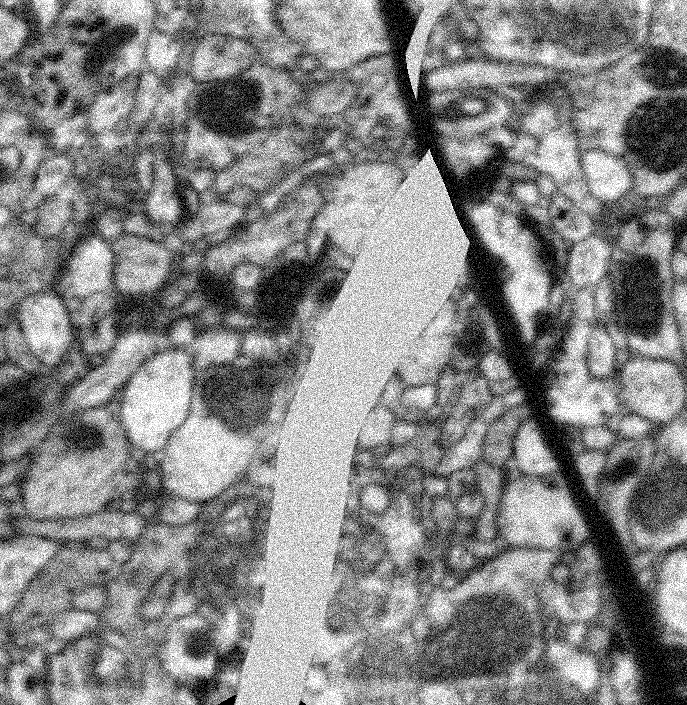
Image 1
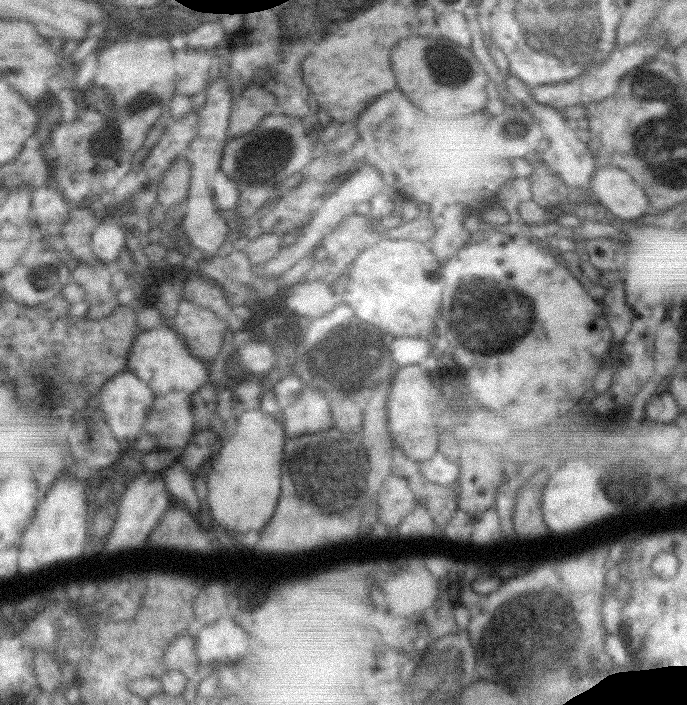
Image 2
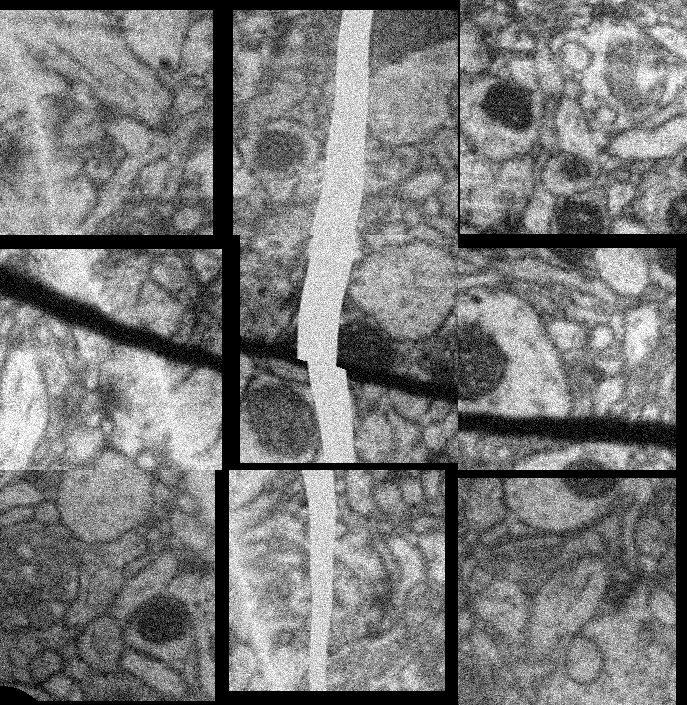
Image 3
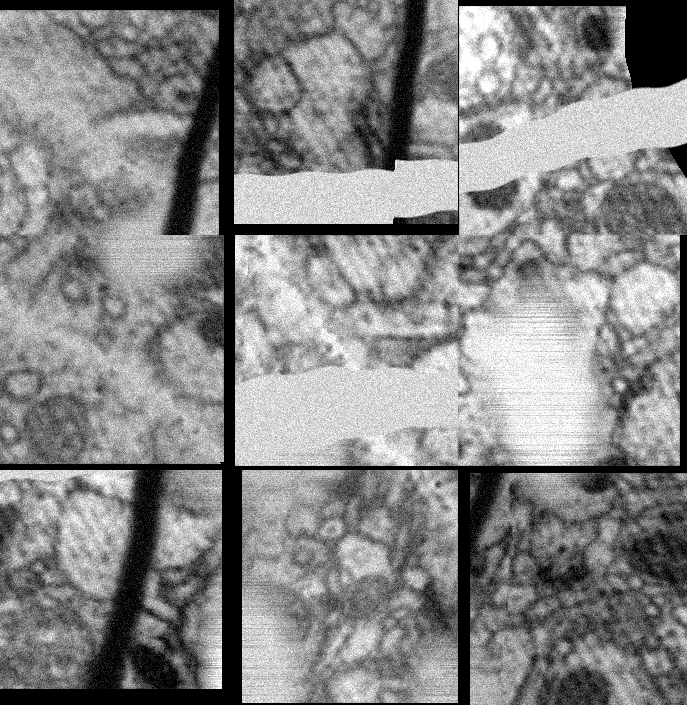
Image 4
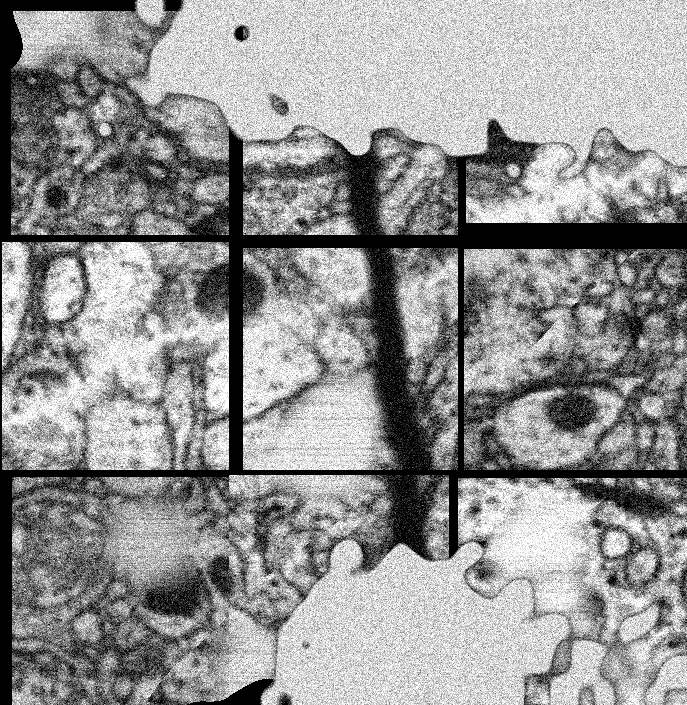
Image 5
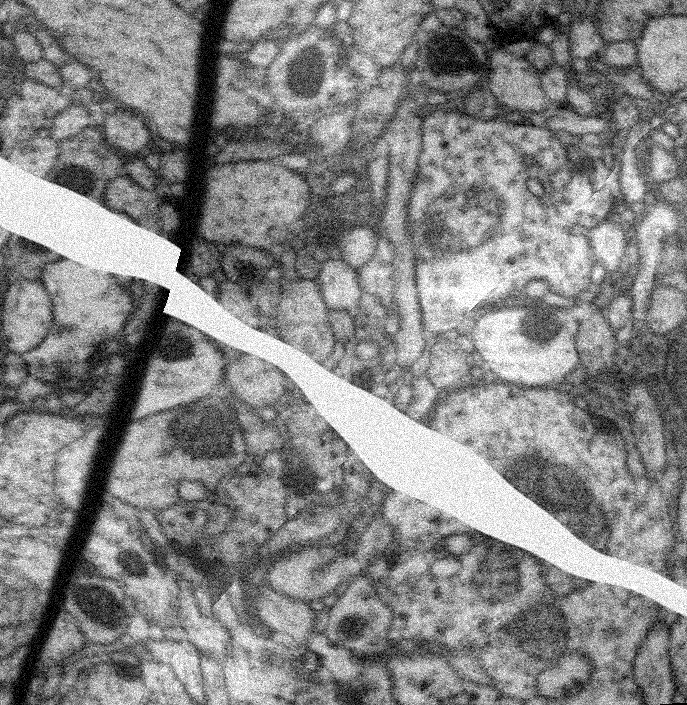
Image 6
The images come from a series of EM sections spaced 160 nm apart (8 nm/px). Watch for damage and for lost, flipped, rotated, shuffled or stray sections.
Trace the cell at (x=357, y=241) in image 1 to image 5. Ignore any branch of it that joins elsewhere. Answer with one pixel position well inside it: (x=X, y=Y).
(x=356, y=252)

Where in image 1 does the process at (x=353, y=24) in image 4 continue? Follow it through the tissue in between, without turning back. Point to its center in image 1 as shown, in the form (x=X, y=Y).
(x=143, y=265)

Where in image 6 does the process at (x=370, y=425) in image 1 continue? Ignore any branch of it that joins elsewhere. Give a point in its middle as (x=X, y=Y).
(x=256, y=378)

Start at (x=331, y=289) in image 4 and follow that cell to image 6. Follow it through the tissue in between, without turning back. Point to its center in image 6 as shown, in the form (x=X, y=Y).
(x=341, y=289)

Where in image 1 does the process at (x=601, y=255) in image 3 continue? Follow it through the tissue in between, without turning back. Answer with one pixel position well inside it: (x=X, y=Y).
(x=608, y=178)

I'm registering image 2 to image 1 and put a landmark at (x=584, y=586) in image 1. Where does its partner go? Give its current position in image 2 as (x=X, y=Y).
(x=625, y=579)

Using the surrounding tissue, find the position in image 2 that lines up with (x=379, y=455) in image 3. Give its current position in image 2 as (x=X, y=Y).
(x=402, y=500)

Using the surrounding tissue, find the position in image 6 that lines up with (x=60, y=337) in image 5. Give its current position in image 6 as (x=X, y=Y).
(x=29, y=378)

